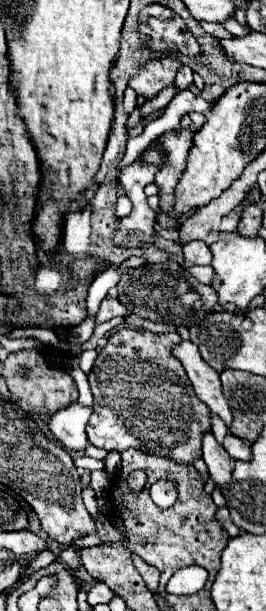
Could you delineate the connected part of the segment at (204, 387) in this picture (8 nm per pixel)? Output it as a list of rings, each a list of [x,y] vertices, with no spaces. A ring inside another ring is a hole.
[[[183,340],[181,344],[177,344],[171,354],[183,364],[191,384],[193,384],[193,390],[197,394],[197,398],[201,402],[205,402],[209,406],[211,412],[219,414],[219,418],[231,426],[231,420],[233,420],[233,414],[227,406],[227,400],[221,392],[221,382],[219,382],[219,374],[207,366],[207,362],[199,356],[199,350],[193,342],[189,340]]]

